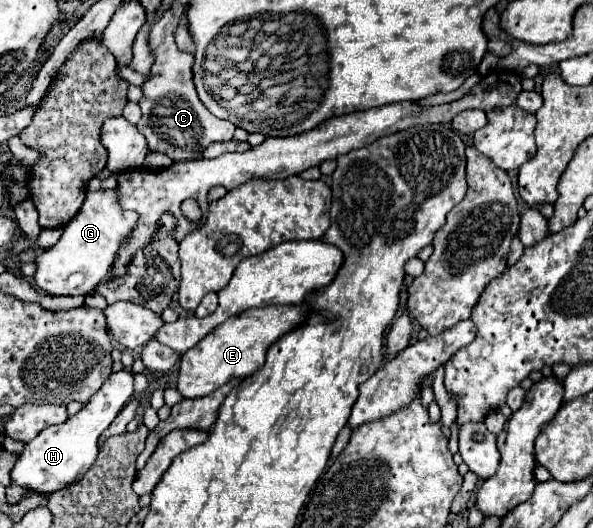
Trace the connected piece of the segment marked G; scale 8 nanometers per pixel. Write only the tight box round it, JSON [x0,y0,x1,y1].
[35,189,139,295]

